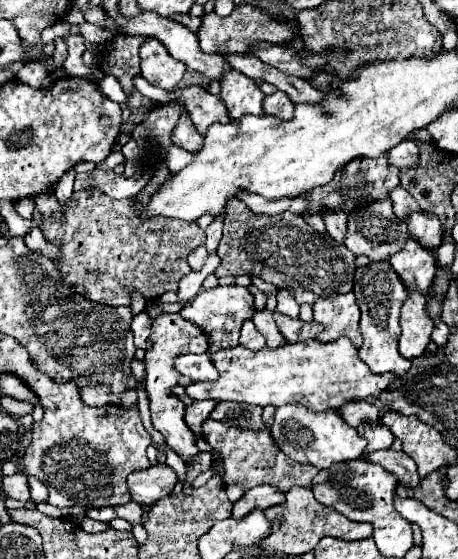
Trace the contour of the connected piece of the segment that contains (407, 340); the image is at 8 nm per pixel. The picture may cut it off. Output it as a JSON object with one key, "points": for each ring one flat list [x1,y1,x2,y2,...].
{"points":[[412,291,402,305,400,313,402,333,398,337,398,349,404,359,422,357,426,345,430,343,430,333,434,329,432,319,426,315,426,297]]}

